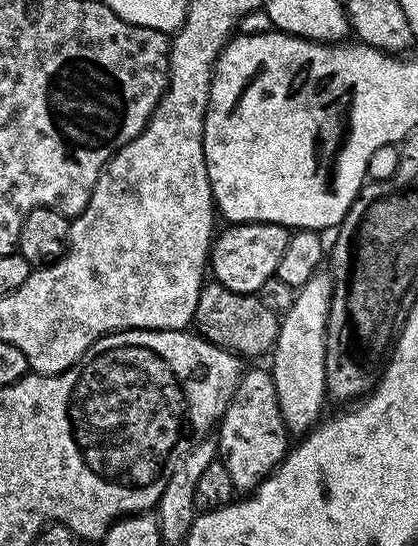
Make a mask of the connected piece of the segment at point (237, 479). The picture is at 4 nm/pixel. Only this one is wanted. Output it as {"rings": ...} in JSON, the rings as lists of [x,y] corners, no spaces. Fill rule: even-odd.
{"rings":[[[245,370],[237,391],[218,424],[219,462],[226,465],[237,492],[251,493],[275,471],[290,450],[290,432],[284,423],[271,370]]]}

